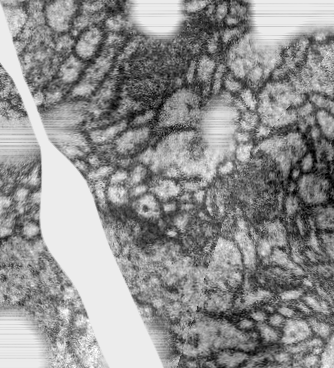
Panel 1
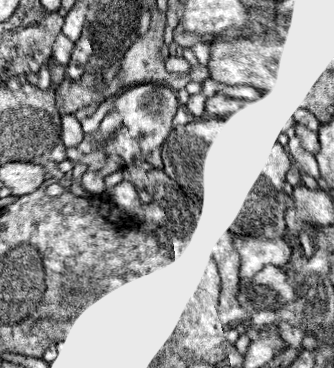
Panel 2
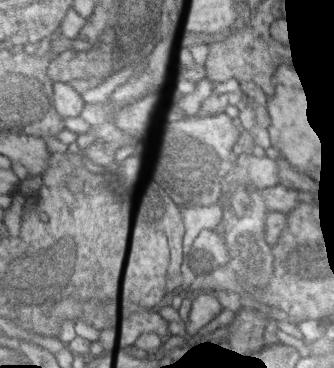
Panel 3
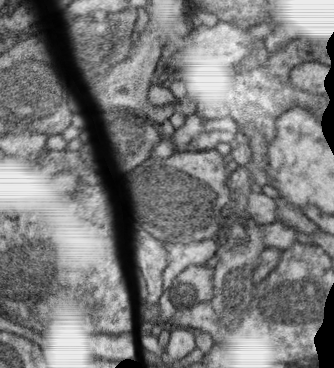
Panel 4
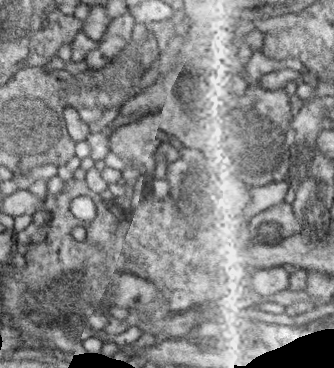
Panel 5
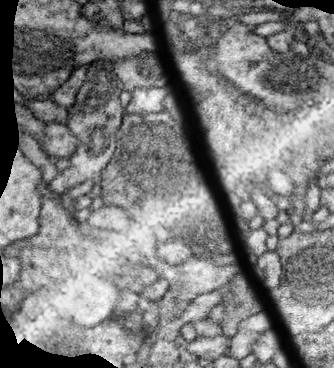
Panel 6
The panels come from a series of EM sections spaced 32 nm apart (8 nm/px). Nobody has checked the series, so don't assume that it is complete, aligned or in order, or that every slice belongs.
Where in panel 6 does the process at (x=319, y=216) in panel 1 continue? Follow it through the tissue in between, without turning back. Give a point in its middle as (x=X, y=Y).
(x=49, y=111)

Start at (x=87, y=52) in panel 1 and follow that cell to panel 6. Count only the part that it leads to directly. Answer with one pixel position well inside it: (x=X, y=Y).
(x=264, y=348)

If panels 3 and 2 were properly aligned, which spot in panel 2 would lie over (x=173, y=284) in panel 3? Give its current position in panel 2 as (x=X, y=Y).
(x=228, y=316)

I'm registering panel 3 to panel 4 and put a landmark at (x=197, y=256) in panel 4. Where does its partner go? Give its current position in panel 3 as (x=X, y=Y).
(x=207, y=221)

